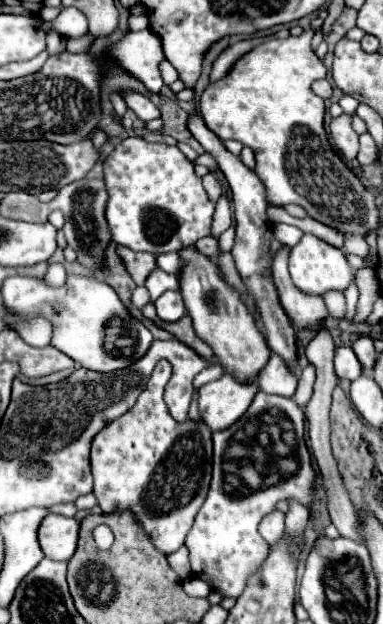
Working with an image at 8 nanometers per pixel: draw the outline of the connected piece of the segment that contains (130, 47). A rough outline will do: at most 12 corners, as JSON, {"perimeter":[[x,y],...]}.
{"perimeter":[[130,32],[110,54],[150,92],[164,80],[162,40]]}

